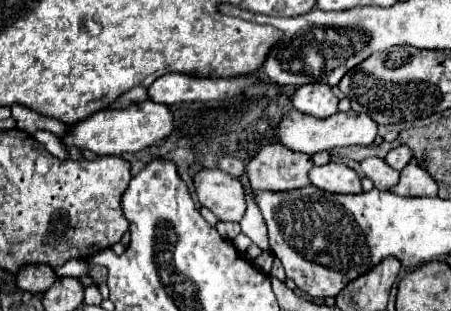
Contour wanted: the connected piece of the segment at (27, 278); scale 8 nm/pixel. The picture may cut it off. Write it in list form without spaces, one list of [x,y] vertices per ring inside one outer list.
[[[36,264],[36,266],[24,266],[16,280],[18,280],[18,288],[24,292],[32,292],[32,294],[44,294],[54,282],[56,282],[56,272],[52,266],[48,264]]]

